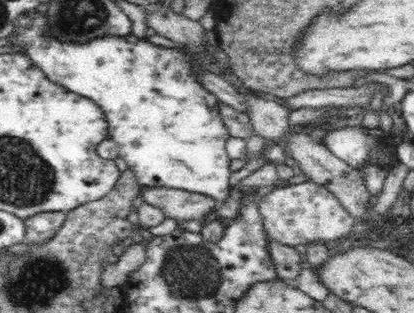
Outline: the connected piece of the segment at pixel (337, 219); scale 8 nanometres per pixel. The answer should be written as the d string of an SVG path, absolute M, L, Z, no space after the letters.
M310 180L272 189L257 202L257 211L261 214L266 234L288 247L308 244L313 240L326 243L341 236L348 236L356 222L355 217L326 187Z

